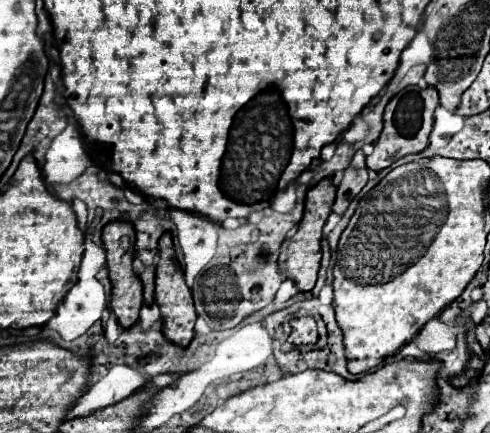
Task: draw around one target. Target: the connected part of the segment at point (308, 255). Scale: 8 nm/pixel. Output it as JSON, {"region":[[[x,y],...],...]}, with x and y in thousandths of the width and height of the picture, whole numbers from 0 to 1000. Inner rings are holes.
{"region":[[[657,416],[649,430],[641,430],[629,443],[624,457],[624,480],[620,480],[620,503],[608,517],[604,540],[592,554],[580,554],[576,573],[571,573],[571,596],[567,596],[567,619],[571,633],[588,647],[596,647],[608,661],[608,674],[633,674],[645,656],[645,637],[649,637],[649,619],[653,619],[653,554],[657,554],[657,522],[669,503],[669,494],[678,490],[678,471],[686,457],[686,434],[678,425],[678,416]]]}

